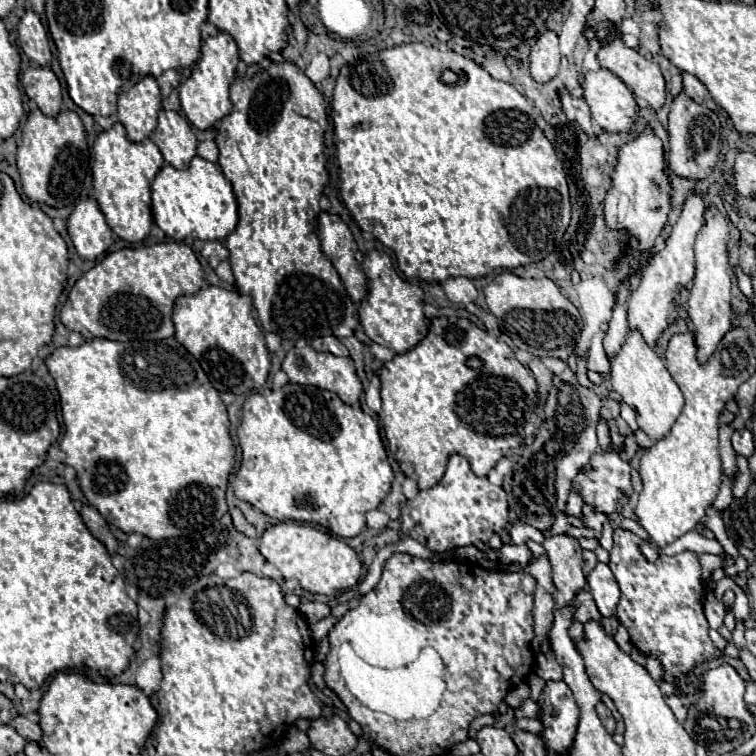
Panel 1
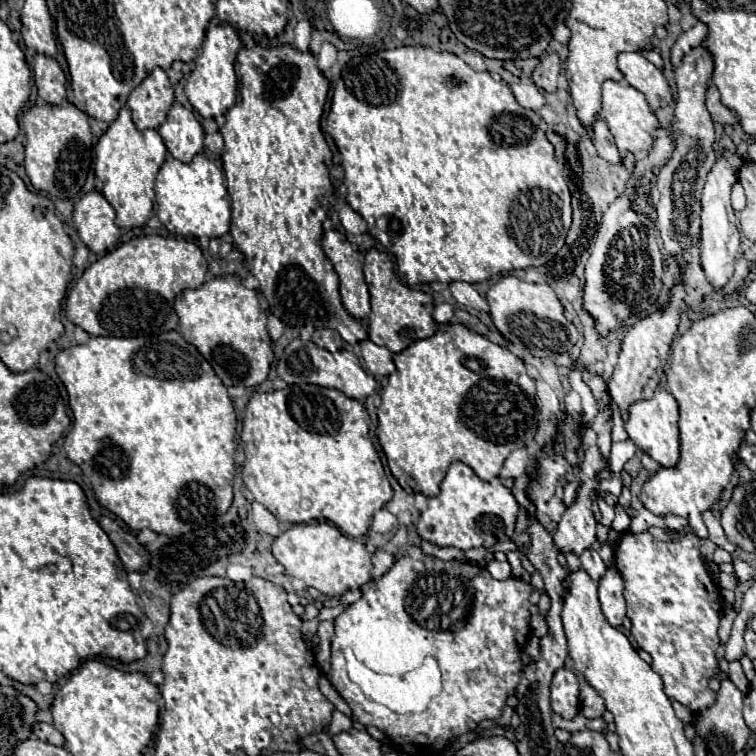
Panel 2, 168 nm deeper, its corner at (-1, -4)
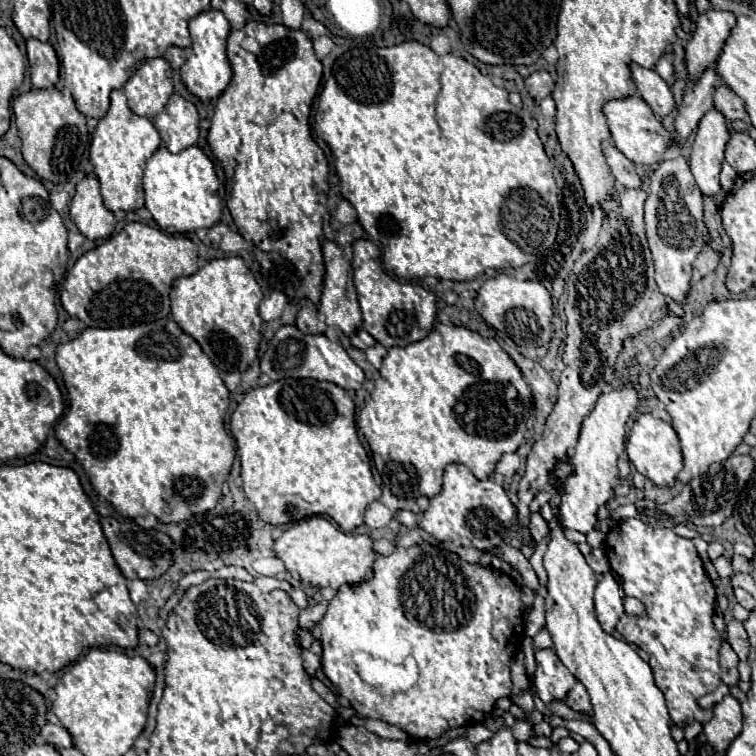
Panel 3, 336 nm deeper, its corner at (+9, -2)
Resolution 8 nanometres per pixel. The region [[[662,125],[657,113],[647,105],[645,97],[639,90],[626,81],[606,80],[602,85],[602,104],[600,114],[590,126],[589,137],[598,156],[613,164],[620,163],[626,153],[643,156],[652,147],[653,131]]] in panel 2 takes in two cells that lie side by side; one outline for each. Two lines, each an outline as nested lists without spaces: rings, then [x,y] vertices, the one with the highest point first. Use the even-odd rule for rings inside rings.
[[[606,80],[603,82],[599,117],[607,123],[607,127],[615,140],[615,145],[623,155],[633,153],[636,156],[643,156],[643,154],[648,153],[654,142],[651,134],[662,125],[657,113],[653,113],[647,105],[643,94],[624,80]]]
[[[600,117],[592,121],[589,137],[593,142],[595,150],[597,150],[598,156],[613,164],[620,163],[624,155],[617,149],[611,131],[607,127],[607,123]]]

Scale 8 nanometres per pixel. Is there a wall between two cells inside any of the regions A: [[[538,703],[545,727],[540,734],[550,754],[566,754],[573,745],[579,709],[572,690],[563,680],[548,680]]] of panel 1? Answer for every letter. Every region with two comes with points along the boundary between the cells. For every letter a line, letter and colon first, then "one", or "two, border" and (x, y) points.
A: one

